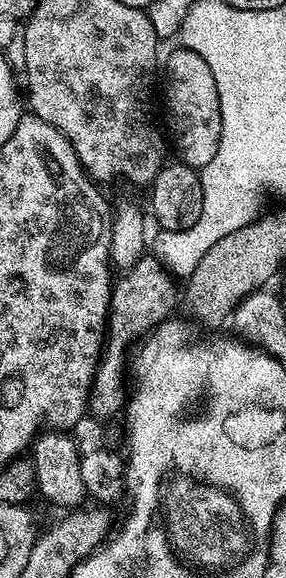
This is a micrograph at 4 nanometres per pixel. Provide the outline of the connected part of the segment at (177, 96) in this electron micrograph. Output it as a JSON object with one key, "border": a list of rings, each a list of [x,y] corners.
{"border":[[[177,46],[176,49],[164,59],[165,76],[163,82],[167,85],[167,126],[166,133],[169,142],[175,145],[178,161],[187,166],[201,168],[217,156],[217,144],[221,140],[221,104],[217,100],[217,84],[213,84],[212,72],[199,53]]]}

